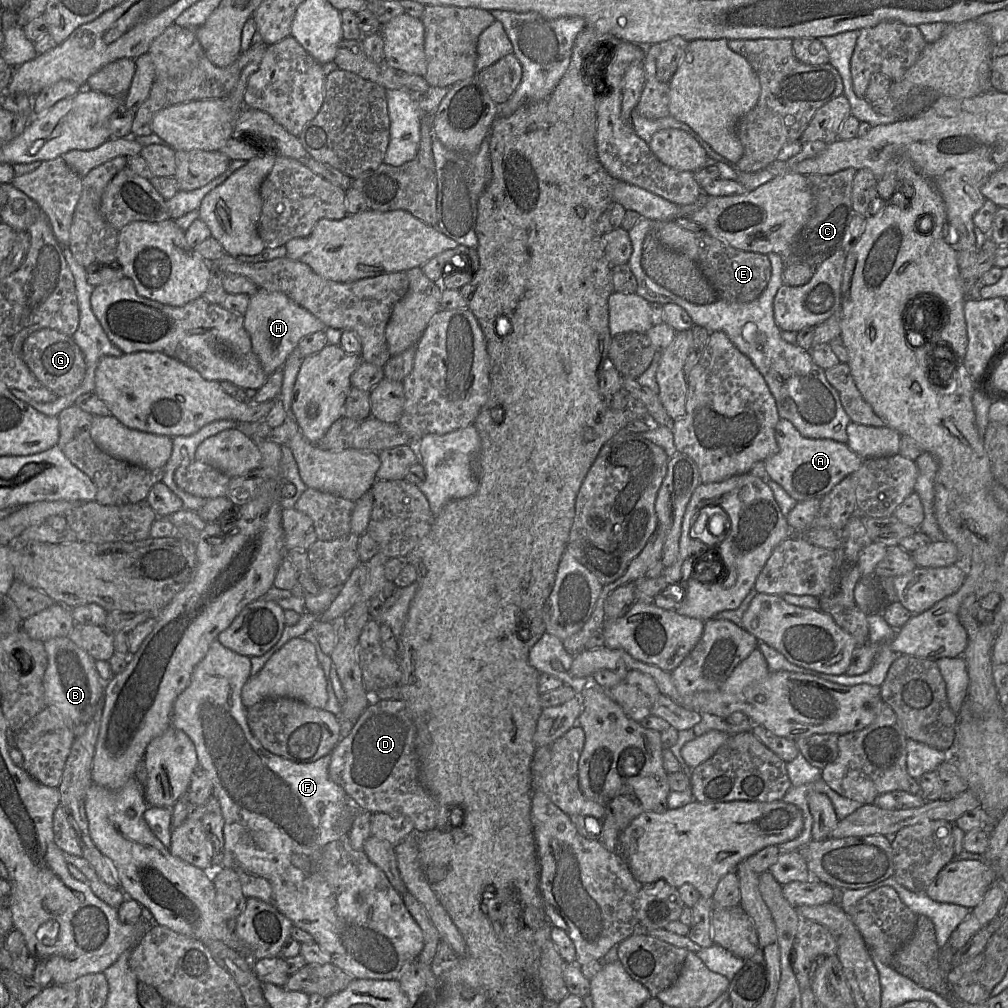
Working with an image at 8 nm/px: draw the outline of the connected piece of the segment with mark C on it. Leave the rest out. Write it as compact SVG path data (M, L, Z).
M847 168L835 174L805 175L813 198L810 217L794 240L789 253L783 256L784 267L804 264L815 269L839 251L848 252L849 224L855 214L852 206L852 187L855 169Z

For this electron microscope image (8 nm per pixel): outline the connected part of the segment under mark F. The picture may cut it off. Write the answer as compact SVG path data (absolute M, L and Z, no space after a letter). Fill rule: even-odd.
M218 640L210 645L205 657L195 667L190 684L176 698L172 715L172 726L186 733L195 745L199 766L202 767L213 785L213 796L217 798L224 818L224 851L222 867L236 872L241 883L245 898L257 898L278 910L293 926L309 933L314 942L326 951L331 958L330 963L336 965L355 979L396 980L403 966L413 959L417 959L424 947L424 936L421 928L407 910L402 896L390 884L385 873L372 863L363 850L355 850L350 844L348 834L339 833L339 816L344 808L352 803L345 791L333 782L328 773L331 754L325 755L310 763L297 763L275 755L265 749L252 733L248 720L247 708L243 705L241 692L243 686L251 677L251 658L240 655L226 647Z

